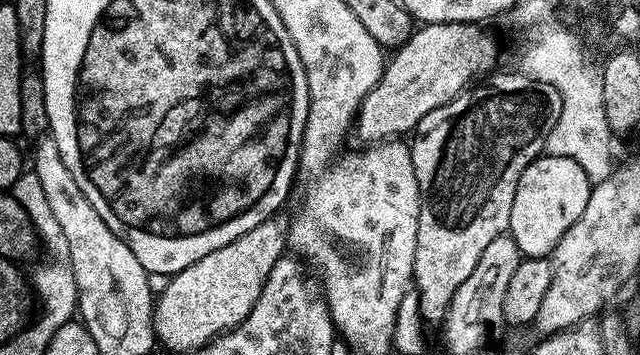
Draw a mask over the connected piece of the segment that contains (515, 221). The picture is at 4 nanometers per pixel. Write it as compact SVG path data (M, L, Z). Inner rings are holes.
M542 153L519 176L515 204L511 204L511 220L508 233L526 258L549 258L559 244L563 232L575 224L583 208L587 208L591 183L587 172L567 160L567 156L551 156Z

